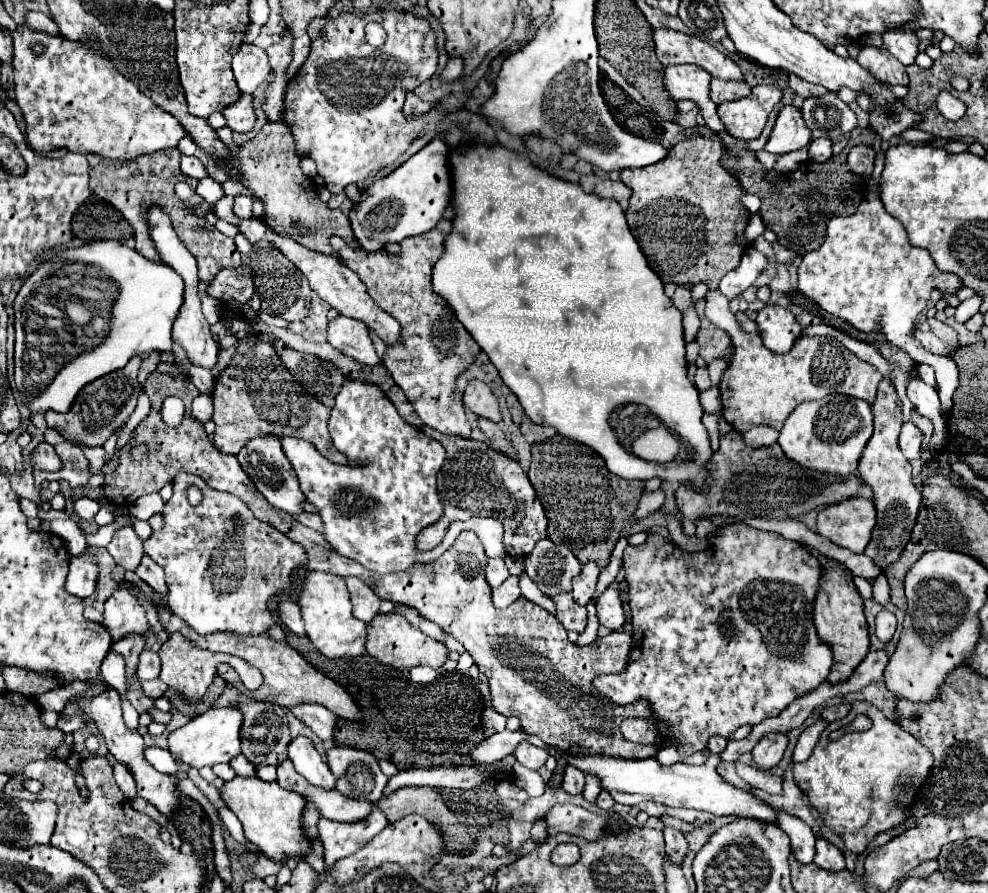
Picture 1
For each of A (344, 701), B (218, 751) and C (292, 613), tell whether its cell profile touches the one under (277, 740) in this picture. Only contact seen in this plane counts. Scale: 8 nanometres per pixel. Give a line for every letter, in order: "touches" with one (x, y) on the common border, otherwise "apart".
A: touches (266, 701)
B: touches (240, 726)
C: apart

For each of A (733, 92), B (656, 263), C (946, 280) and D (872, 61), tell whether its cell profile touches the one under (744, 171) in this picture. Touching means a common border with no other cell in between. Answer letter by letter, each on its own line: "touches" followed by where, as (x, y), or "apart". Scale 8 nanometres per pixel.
A: apart
B: touches (728, 169)
C: touches (829, 219)
D: apart

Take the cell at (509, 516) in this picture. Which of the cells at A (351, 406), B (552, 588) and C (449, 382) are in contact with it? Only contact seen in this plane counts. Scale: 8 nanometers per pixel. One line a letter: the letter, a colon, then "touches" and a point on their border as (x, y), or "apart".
A: touches (439, 469)
B: touches (535, 545)
C: touches (445, 434)

